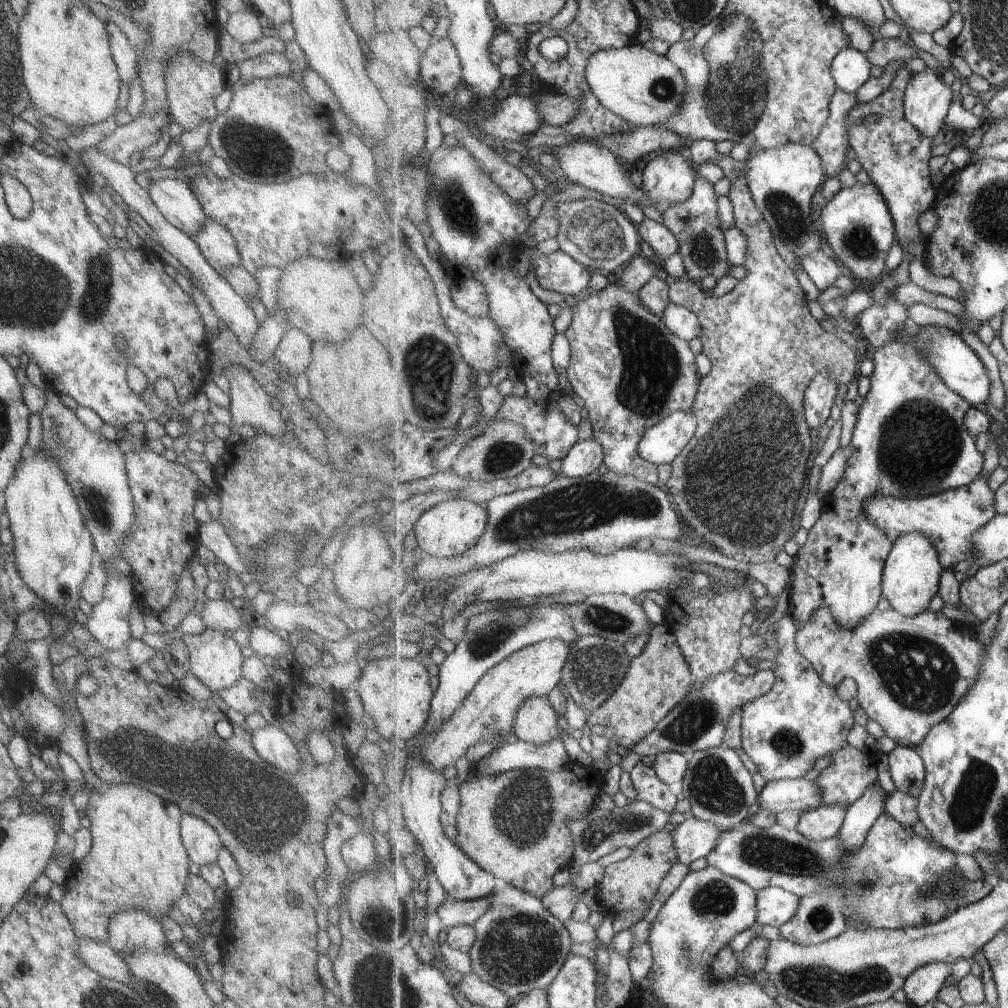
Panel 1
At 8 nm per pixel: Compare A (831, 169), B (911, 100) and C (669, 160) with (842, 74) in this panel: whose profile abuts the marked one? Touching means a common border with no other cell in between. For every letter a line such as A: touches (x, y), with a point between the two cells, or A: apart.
A: touches (845, 90)
B: apart
C: apart

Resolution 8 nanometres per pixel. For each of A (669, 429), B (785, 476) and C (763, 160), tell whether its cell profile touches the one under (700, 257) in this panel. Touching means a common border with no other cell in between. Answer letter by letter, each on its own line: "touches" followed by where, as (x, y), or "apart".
A: apart
B: touches (691, 279)
C: apart

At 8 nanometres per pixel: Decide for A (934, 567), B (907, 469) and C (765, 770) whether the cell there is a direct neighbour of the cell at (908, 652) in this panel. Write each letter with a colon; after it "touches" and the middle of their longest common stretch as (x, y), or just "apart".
A: touches (903, 613)
B: touches (836, 617)
C: touches (810, 661)

